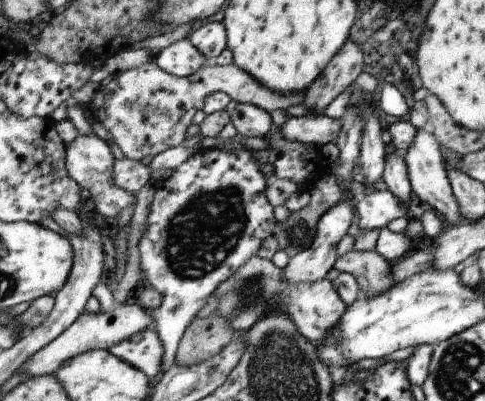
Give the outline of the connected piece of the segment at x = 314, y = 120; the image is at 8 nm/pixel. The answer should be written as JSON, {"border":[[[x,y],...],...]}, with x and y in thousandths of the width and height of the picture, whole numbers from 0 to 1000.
{"border":[[[639,282],[625,292],[600,292],[581,312],[581,339],[598,354],[652,359],[695,359],[705,329],[703,297],[680,294],[672,282]]]}

